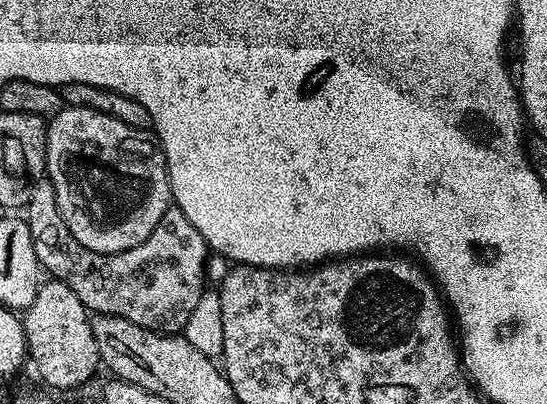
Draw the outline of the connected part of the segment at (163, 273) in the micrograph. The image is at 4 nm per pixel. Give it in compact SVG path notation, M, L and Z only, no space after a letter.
M44 179L33 187L33 195L25 206L25 220L33 235L33 251L37 251L37 259L44 270L47 269L52 278L63 281L81 299L92 314L107 313L111 317L129 319L129 323L137 323L146 329L158 329L161 333L178 334L185 327L193 307L197 307L197 299L205 292L205 274L209 250L201 231L185 219L178 207L172 207L161 215L161 223L153 227L149 239L132 249L120 253L98 253L89 251L89 247L81 247L77 239L65 227L65 219L61 219L61 211L57 207L57 195L50 179Z

